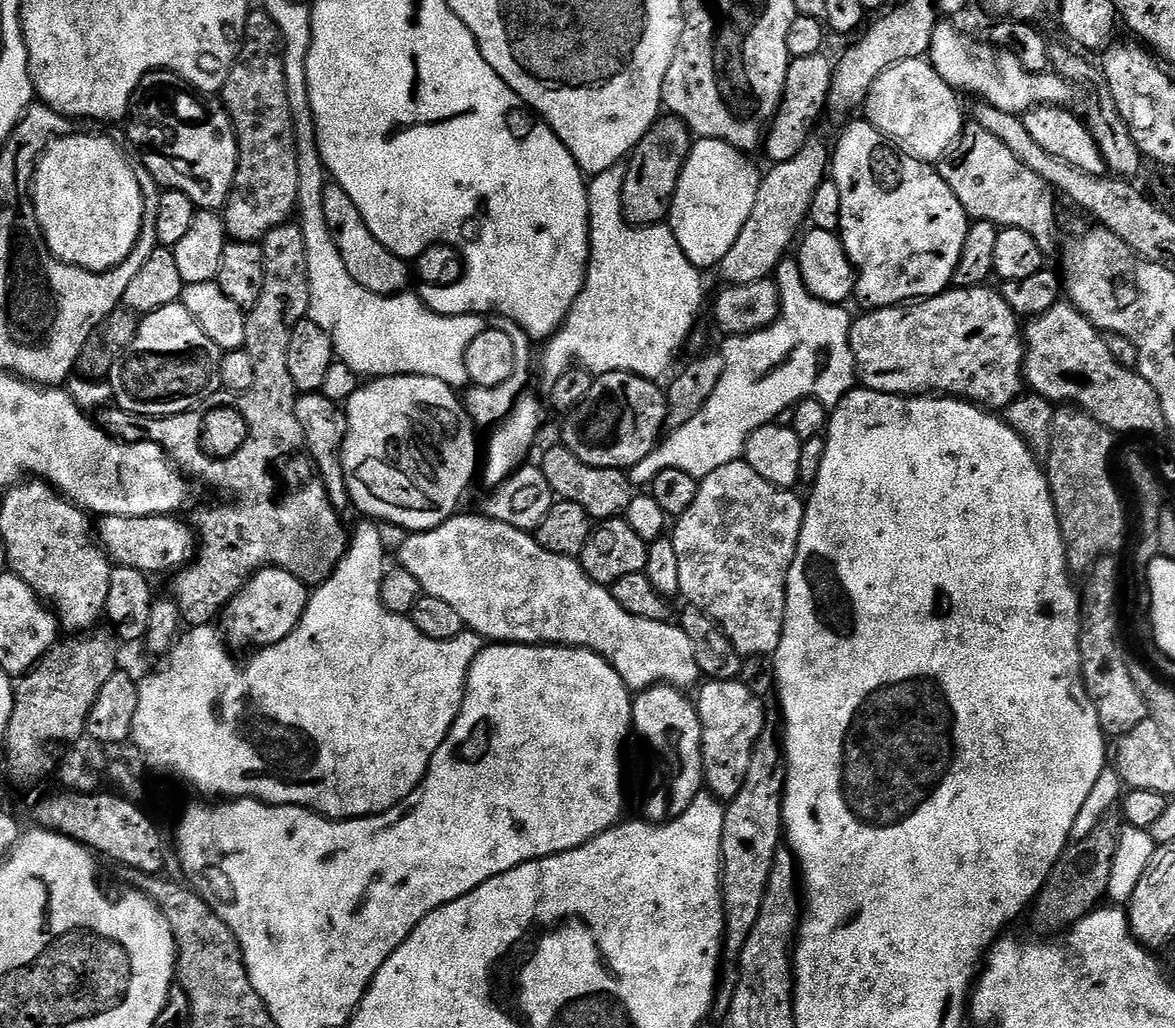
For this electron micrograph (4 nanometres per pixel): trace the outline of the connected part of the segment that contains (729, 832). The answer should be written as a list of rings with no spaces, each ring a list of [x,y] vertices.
[[[772,750],[753,753],[744,788],[729,801],[725,811],[722,886],[725,893],[725,929],[729,933],[751,933],[759,920],[775,854],[782,844],[783,792],[786,778],[781,771],[776,771],[777,762],[778,758]]]

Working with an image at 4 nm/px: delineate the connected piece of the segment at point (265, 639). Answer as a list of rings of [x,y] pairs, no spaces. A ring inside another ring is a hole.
[[[288,566],[259,568],[244,583],[244,589],[230,601],[233,622],[242,631],[260,636],[261,645],[277,644],[279,640],[289,636],[299,626],[308,609],[310,588],[307,588],[290,569]]]

